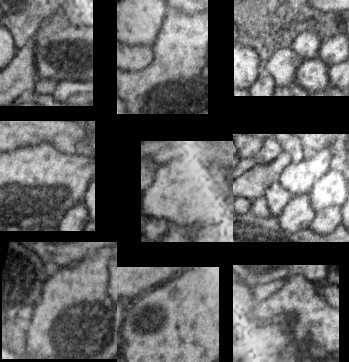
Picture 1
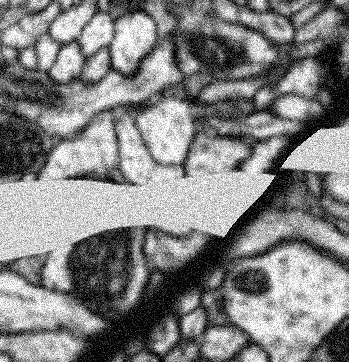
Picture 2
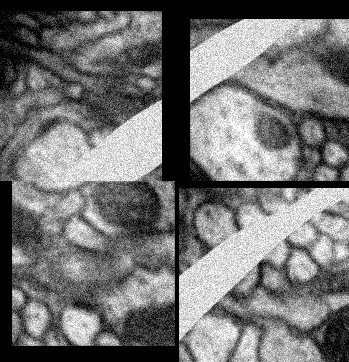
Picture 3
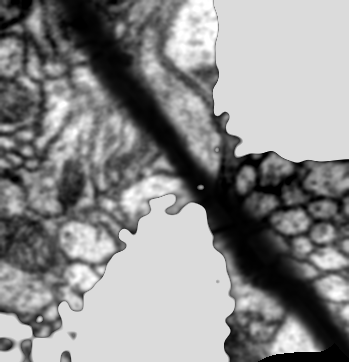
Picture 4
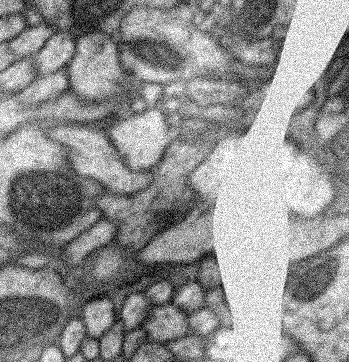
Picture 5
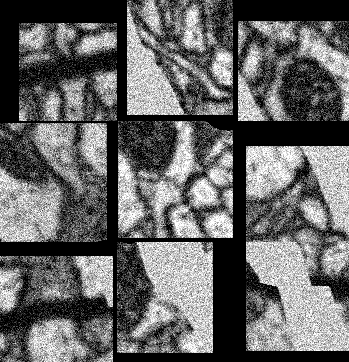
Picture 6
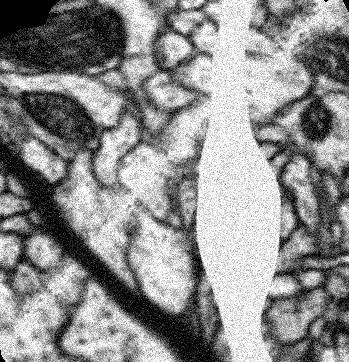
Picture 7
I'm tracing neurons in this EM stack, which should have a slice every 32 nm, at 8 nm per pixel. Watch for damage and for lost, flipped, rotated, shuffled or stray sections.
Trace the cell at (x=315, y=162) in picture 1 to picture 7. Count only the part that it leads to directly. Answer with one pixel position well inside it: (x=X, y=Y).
(x=205, y=36)

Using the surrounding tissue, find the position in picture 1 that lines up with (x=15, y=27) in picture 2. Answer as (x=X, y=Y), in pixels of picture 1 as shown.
(x=244, y=177)

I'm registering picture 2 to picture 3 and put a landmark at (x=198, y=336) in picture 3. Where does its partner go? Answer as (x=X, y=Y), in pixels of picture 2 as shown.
(x=180, y=127)

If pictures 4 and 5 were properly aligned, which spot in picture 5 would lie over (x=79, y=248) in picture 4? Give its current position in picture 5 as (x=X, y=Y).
(x=89, y=54)

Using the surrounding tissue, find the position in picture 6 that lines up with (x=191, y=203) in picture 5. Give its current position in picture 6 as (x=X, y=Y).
(x=94, y=349)

